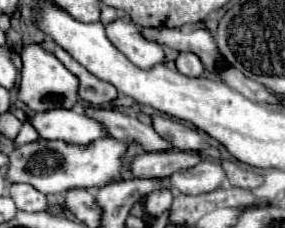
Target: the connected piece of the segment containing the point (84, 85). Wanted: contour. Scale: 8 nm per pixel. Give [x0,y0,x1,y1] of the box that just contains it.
[39,41,119,107]

